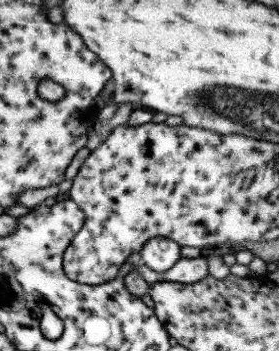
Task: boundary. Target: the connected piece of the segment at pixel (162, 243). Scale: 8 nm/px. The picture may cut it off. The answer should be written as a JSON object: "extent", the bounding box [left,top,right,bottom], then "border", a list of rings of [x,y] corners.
{"extent":[141,236,181,272],"border":[[[155,236],[147,240],[141,248],[141,263],[156,272],[165,272],[173,267],[181,257],[181,246],[169,238]]]}

